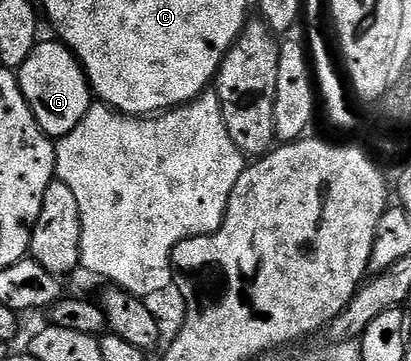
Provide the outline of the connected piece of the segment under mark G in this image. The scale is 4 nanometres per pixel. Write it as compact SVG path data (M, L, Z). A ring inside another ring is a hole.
M51 39L41 40L16 73L21 93L33 107L38 126L51 140L72 131L94 104L94 96L86 73L77 57L65 44Z

